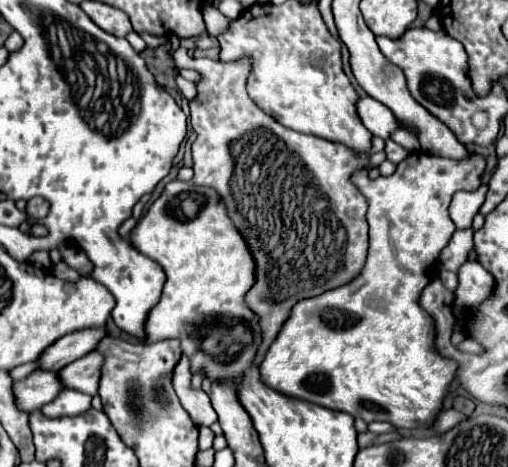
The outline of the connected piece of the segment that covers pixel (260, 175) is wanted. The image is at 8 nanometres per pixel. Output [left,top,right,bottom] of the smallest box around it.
[173,46,368,365]

